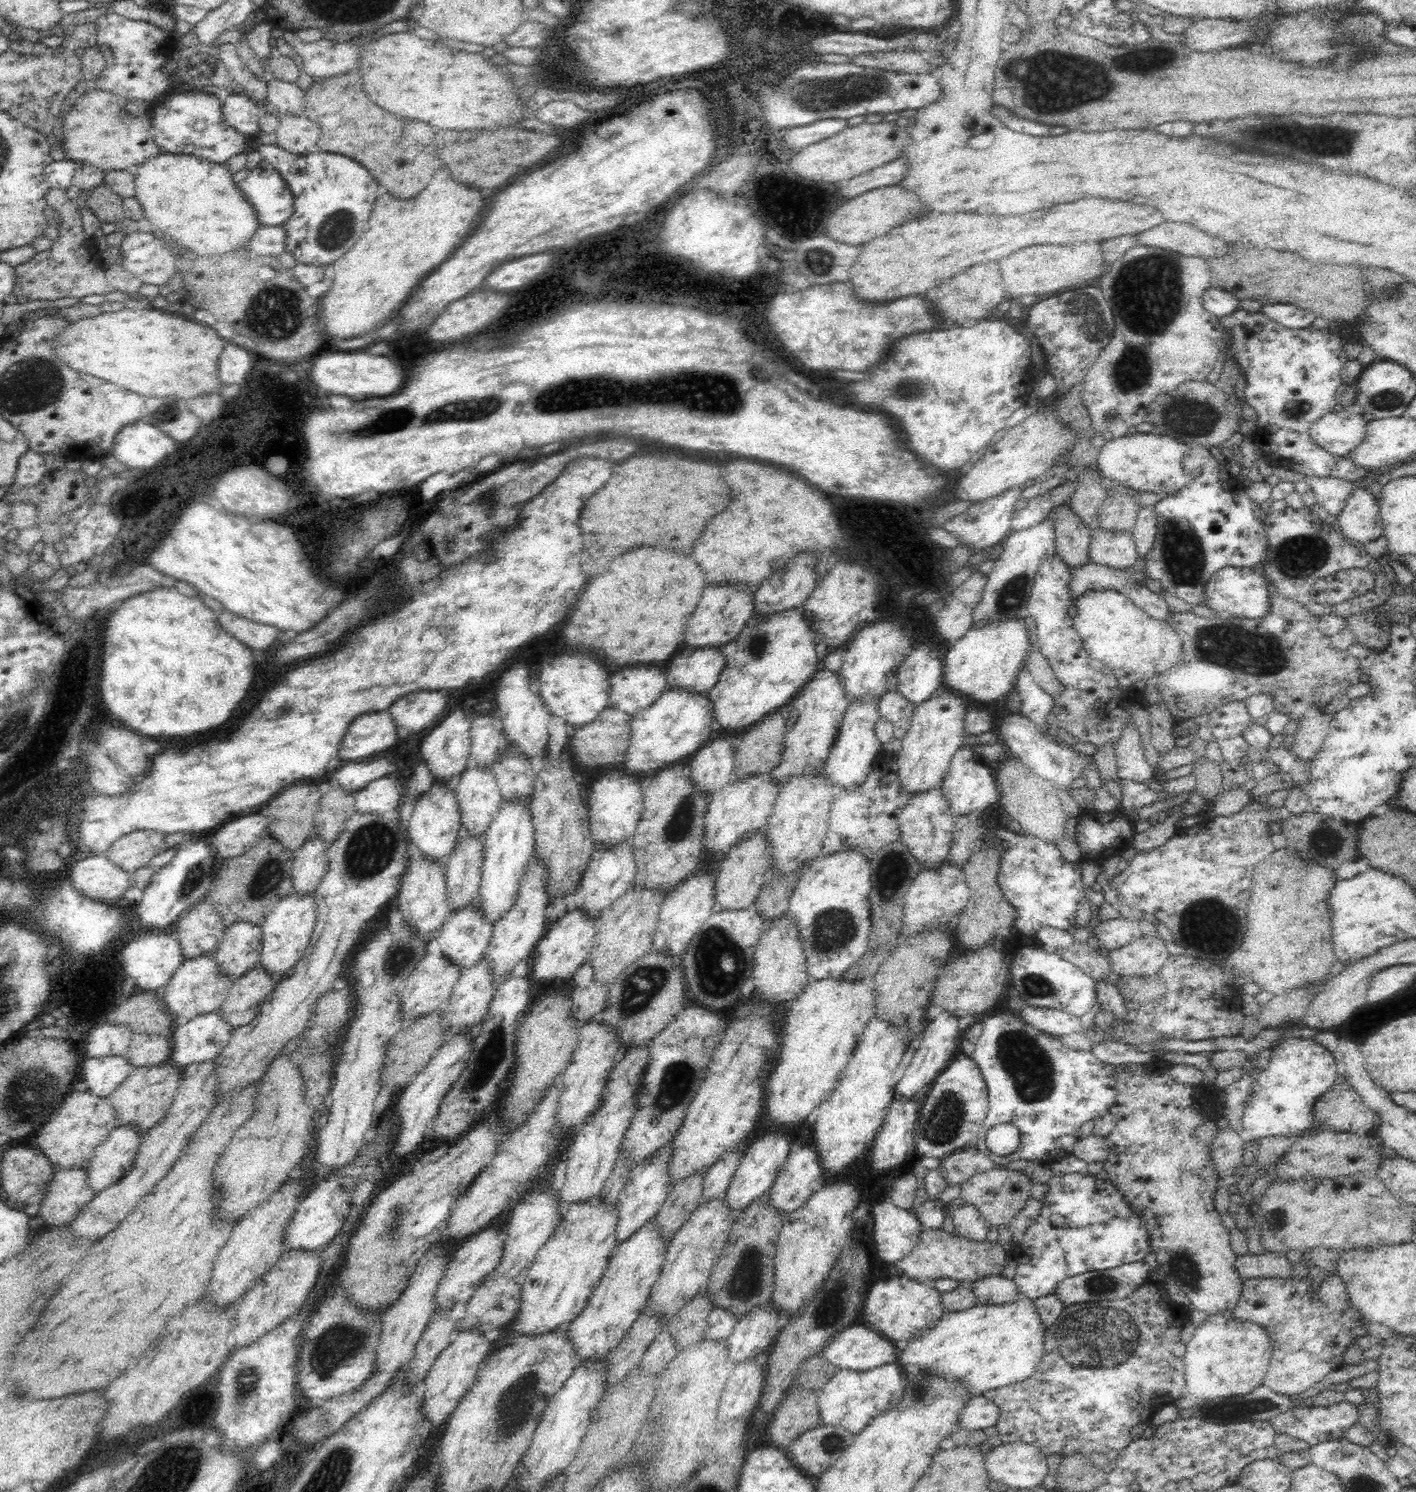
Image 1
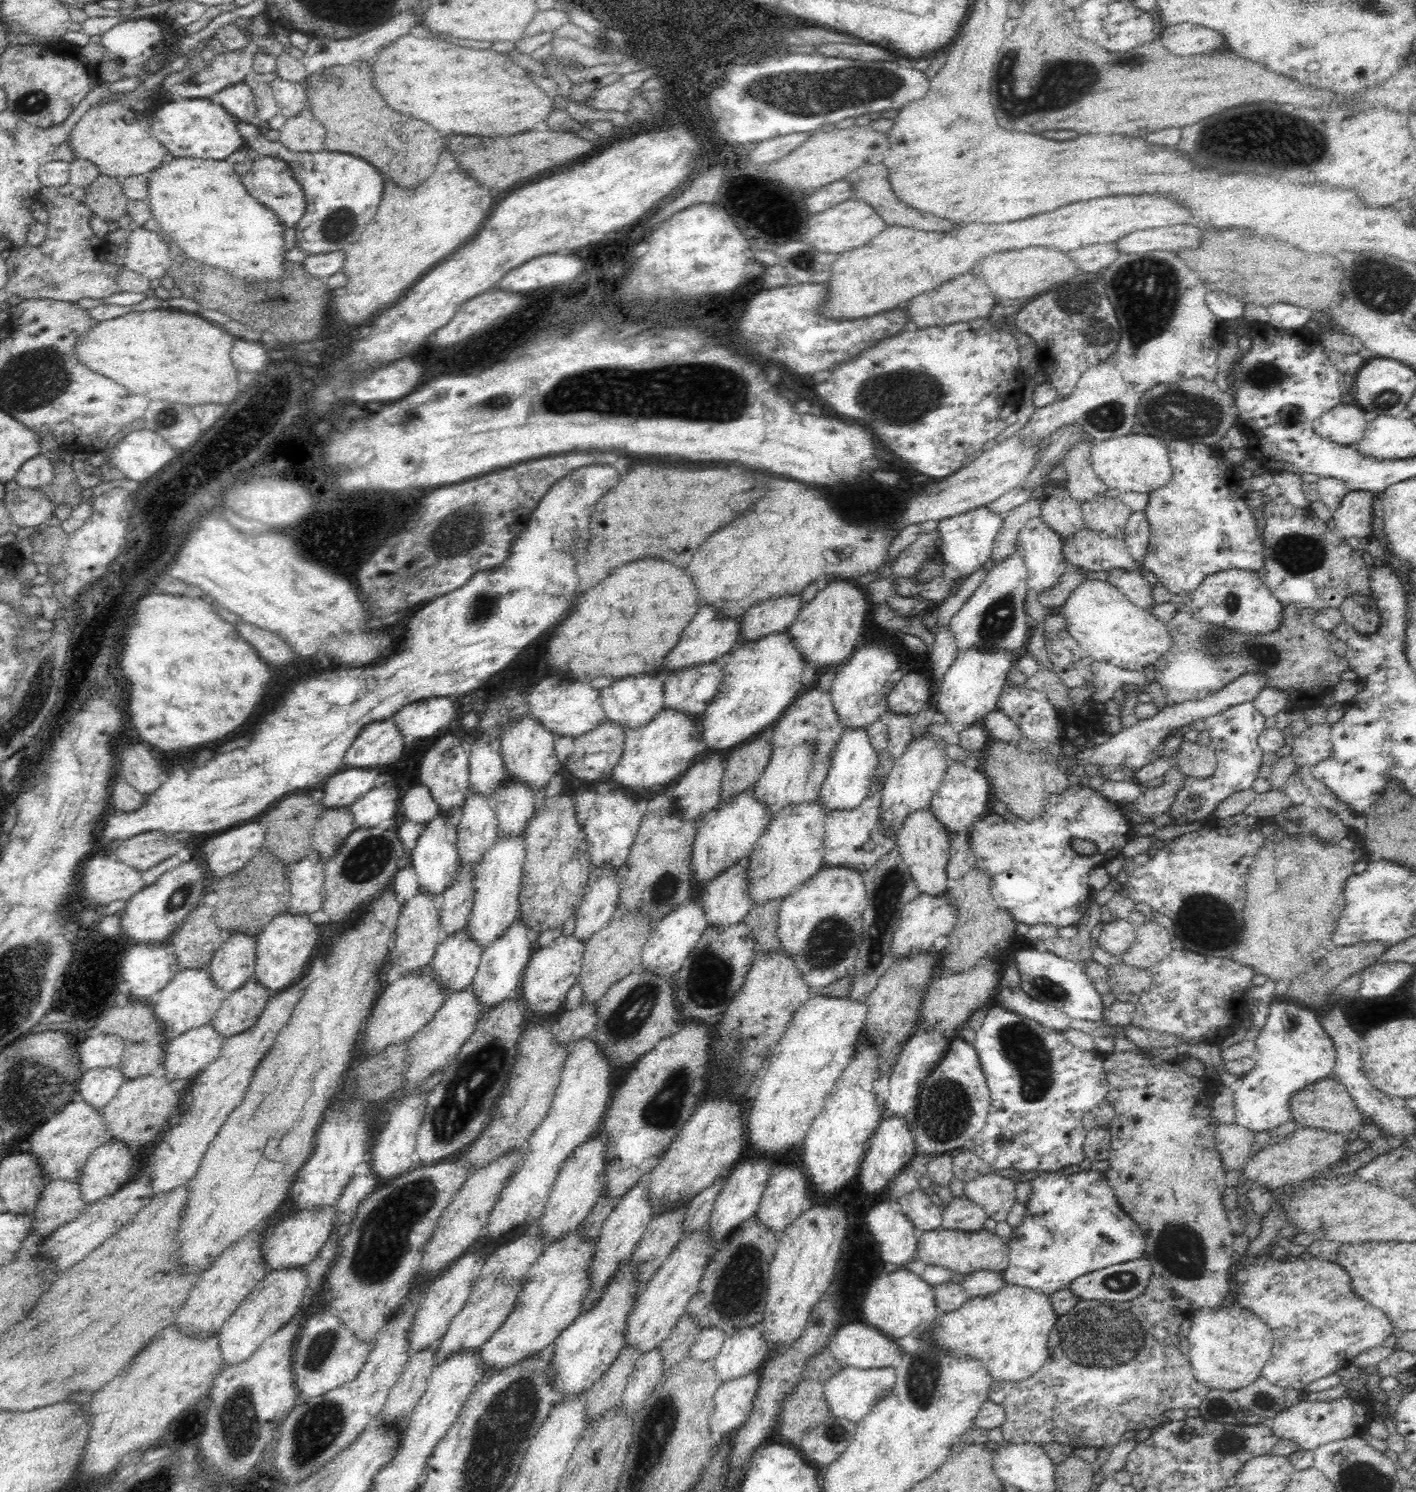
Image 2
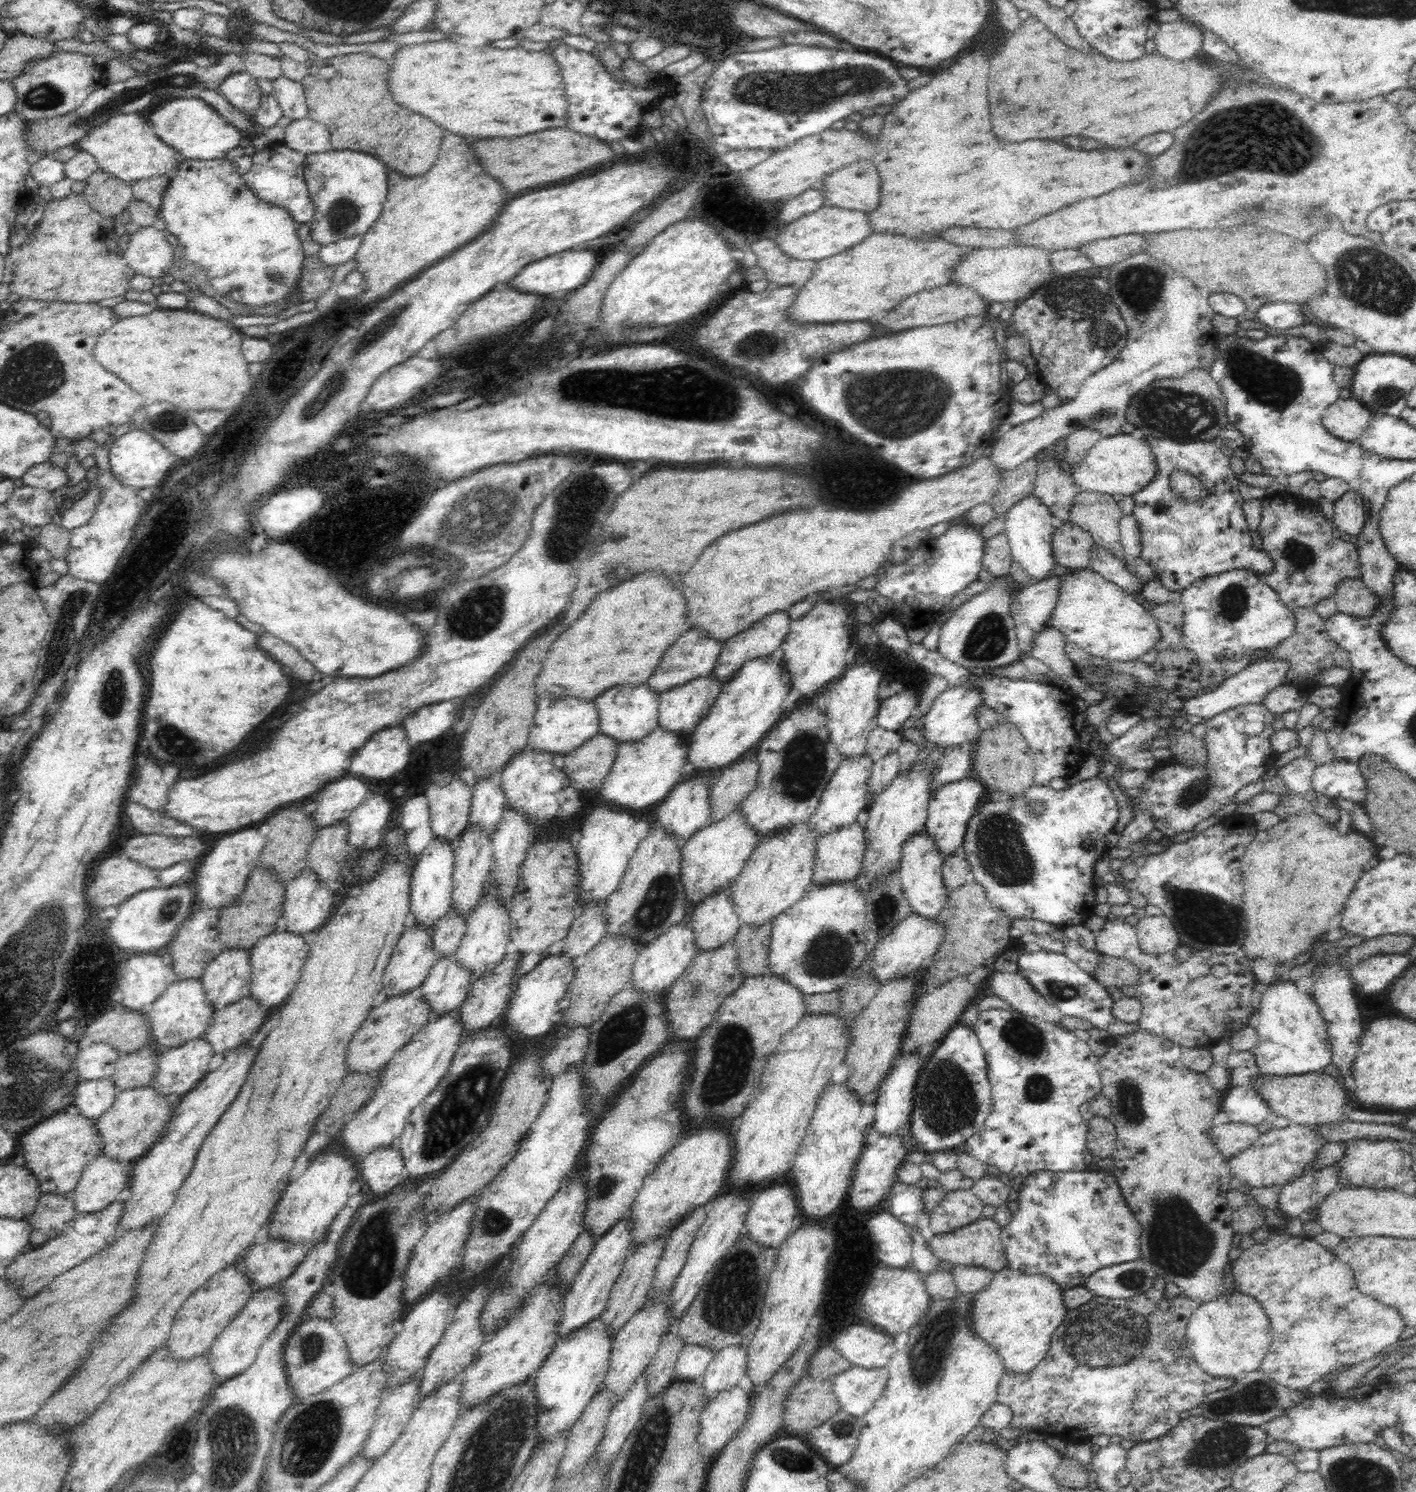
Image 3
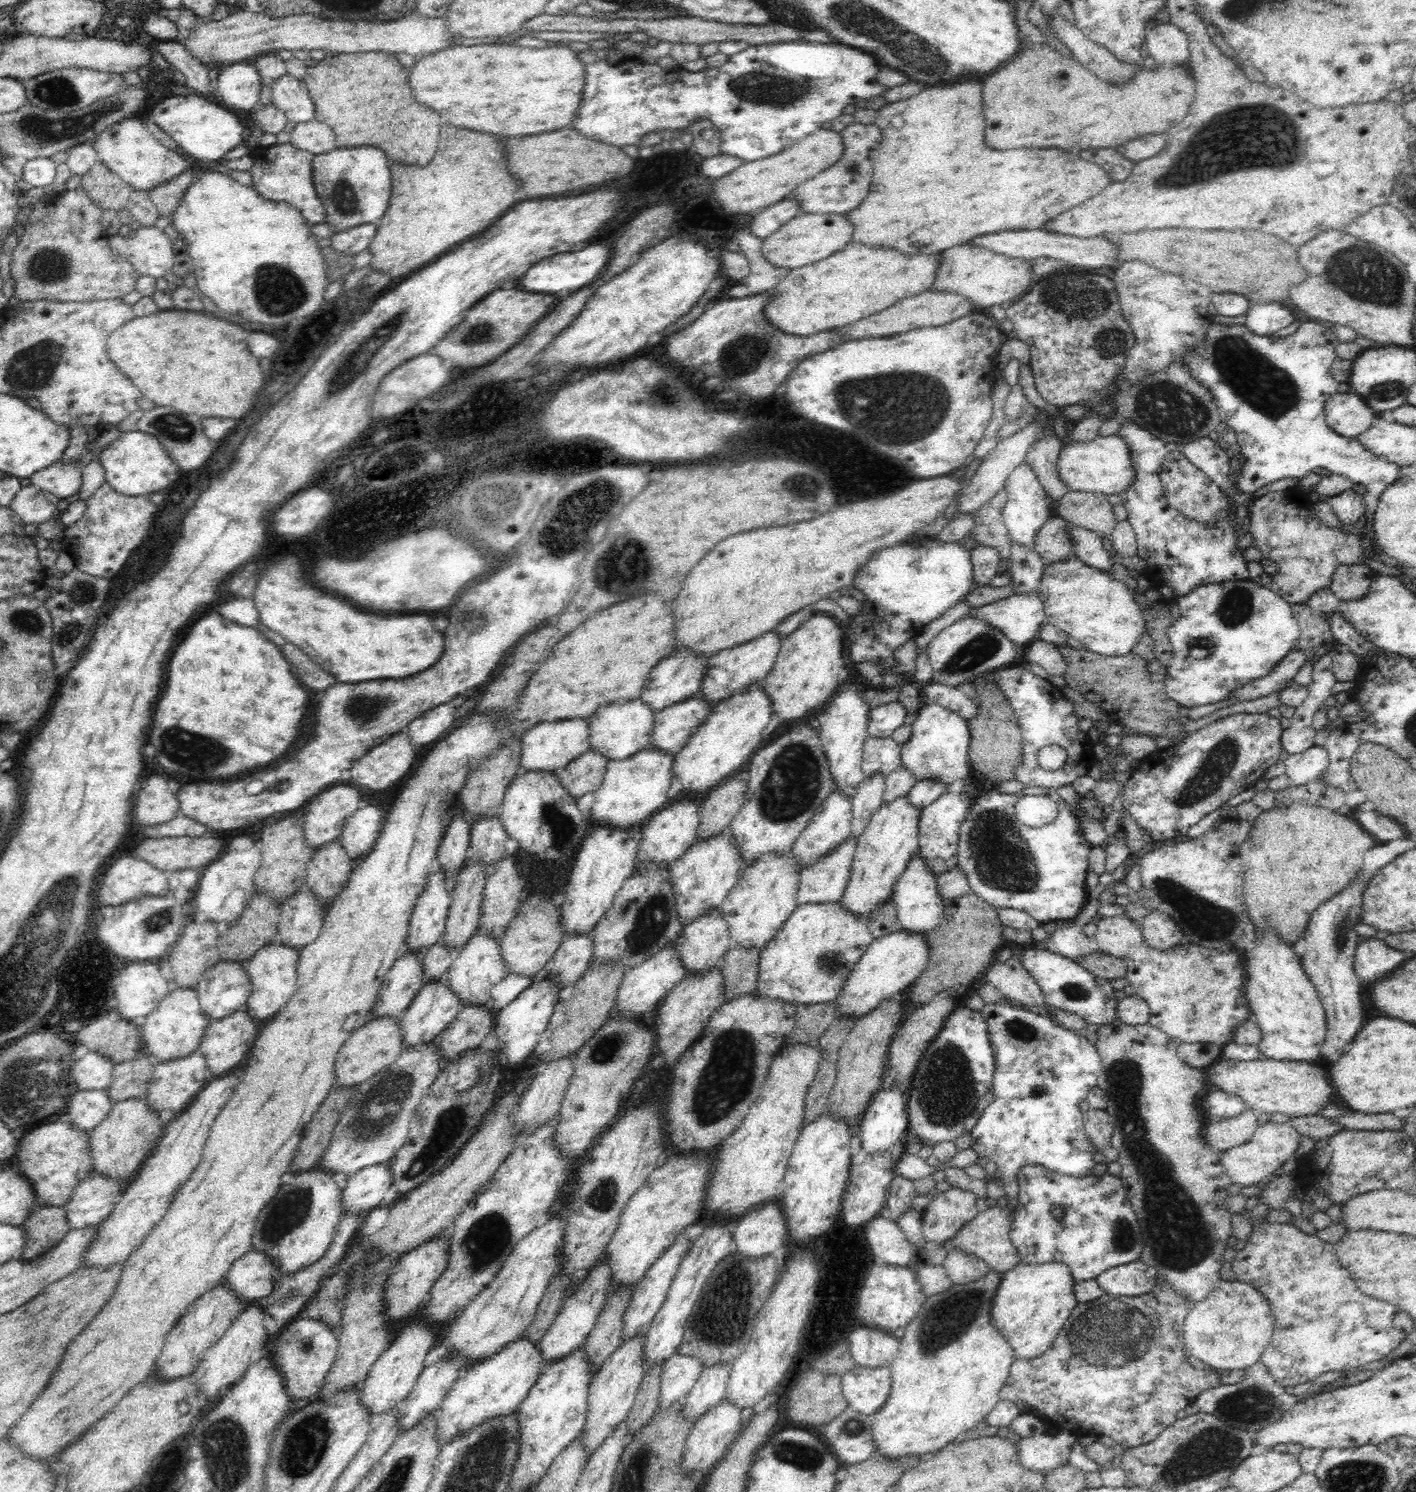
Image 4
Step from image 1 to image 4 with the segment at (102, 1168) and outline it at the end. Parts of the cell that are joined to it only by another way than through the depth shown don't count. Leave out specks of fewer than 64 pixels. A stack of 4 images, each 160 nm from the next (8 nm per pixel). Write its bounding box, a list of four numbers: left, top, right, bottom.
[65,1170,125,1228]

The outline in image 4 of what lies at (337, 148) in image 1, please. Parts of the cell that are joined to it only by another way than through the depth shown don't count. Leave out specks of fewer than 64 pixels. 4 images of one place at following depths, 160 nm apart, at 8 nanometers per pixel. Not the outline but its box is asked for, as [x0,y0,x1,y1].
[303,53,440,166]

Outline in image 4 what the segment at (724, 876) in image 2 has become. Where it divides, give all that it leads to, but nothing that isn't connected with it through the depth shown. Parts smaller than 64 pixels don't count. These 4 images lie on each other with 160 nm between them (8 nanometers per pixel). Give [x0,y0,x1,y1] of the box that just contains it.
[680,909,732,975]

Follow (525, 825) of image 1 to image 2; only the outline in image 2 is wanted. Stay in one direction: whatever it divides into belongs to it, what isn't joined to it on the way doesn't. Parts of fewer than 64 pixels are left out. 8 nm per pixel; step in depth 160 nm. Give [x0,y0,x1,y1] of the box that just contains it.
[468,834,526,950]

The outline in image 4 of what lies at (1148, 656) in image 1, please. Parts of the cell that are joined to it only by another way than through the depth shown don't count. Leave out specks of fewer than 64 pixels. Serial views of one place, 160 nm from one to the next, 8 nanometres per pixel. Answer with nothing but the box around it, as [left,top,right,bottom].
[1037,556,1147,656]

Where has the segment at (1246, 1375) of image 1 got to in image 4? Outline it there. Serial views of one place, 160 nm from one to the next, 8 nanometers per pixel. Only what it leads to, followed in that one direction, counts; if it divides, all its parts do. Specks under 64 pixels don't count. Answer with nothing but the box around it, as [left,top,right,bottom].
[1184,1280,1274,1370]

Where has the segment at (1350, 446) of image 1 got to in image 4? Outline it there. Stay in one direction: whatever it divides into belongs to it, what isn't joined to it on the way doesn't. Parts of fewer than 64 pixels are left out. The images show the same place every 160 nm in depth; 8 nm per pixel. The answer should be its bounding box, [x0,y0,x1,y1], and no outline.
[1325,394,1376,439]

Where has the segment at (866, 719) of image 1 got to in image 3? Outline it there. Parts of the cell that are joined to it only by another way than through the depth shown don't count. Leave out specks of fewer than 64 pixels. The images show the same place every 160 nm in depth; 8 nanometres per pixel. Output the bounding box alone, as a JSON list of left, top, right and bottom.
[808,753,874,838]

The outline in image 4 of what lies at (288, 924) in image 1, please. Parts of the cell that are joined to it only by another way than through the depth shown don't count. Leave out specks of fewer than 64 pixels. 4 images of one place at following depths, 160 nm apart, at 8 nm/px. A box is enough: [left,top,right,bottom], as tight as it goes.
[244,940,299,1022]

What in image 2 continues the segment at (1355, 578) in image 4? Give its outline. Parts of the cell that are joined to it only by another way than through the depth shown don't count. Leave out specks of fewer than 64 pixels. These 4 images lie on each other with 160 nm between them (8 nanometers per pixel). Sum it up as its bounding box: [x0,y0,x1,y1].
[1339,594,1380,634]

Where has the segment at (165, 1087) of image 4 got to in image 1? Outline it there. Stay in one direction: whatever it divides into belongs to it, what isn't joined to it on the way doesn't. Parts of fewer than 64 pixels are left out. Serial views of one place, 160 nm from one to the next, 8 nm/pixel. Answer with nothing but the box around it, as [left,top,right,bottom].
[170,1011,233,1070]

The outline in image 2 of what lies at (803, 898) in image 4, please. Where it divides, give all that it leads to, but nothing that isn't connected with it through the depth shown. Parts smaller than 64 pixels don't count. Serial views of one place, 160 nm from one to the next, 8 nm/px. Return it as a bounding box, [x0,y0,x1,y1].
[824,779,897,873]

